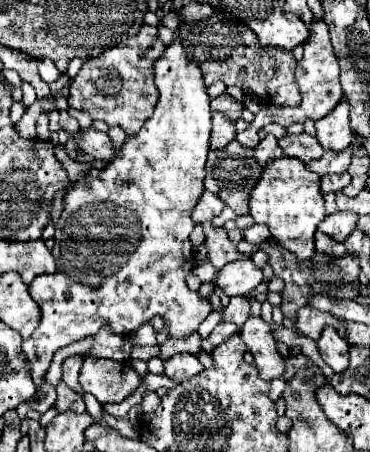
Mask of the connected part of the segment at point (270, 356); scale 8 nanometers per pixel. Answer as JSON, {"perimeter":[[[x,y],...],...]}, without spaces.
{"perimeter":[[[249,316],[249,320],[241,328],[241,338],[247,350],[255,354],[255,364],[259,372],[263,372],[263,378],[273,380],[283,376],[285,370],[283,358],[277,354],[271,328],[263,322],[261,316]]]}

